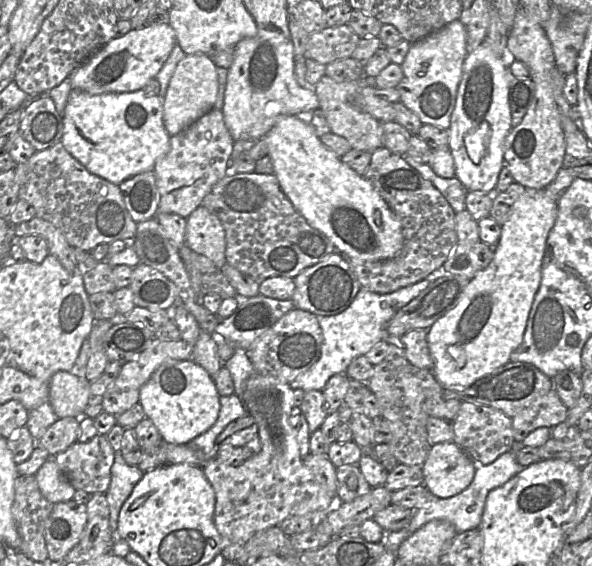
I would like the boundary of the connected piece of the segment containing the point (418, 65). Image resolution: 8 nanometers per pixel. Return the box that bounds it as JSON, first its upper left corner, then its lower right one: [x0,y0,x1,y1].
[397,20,467,129]

